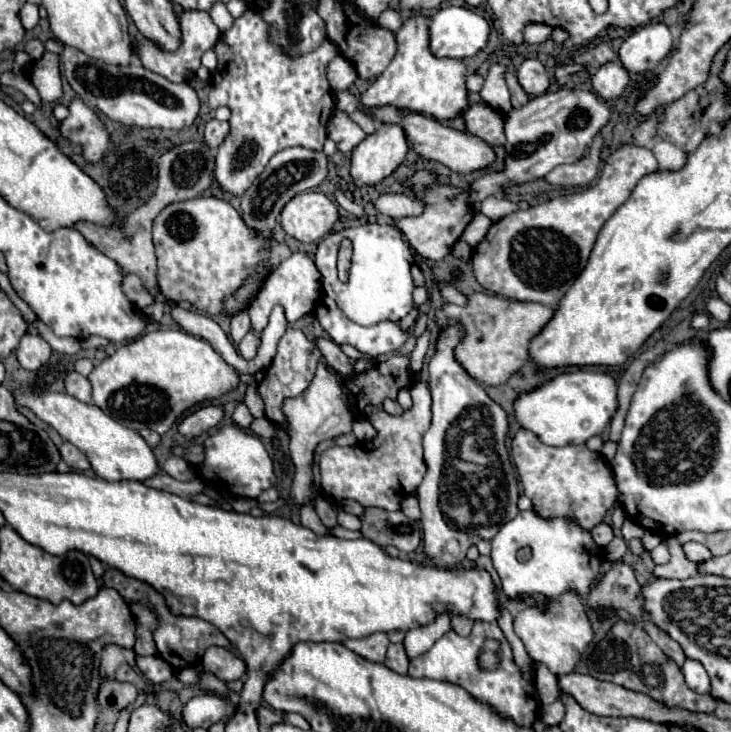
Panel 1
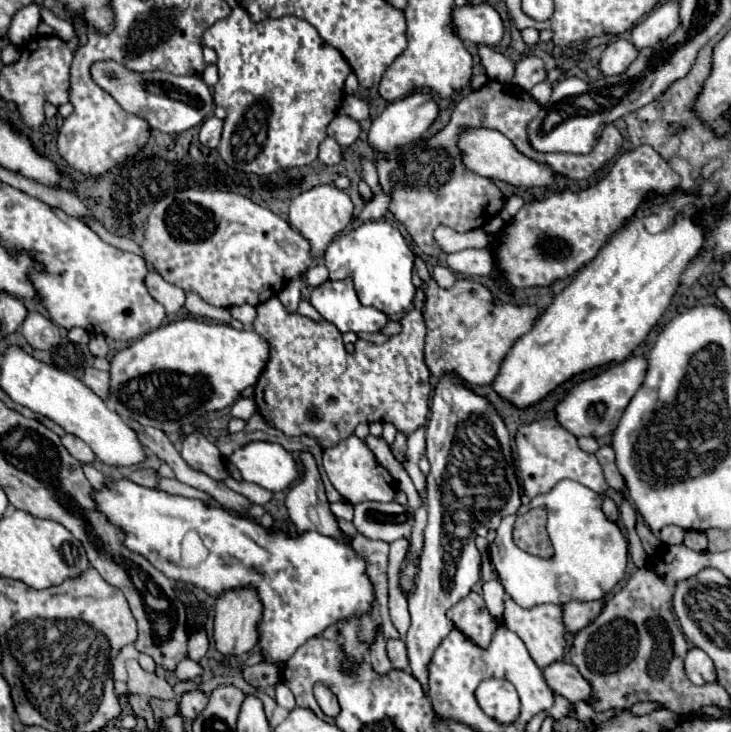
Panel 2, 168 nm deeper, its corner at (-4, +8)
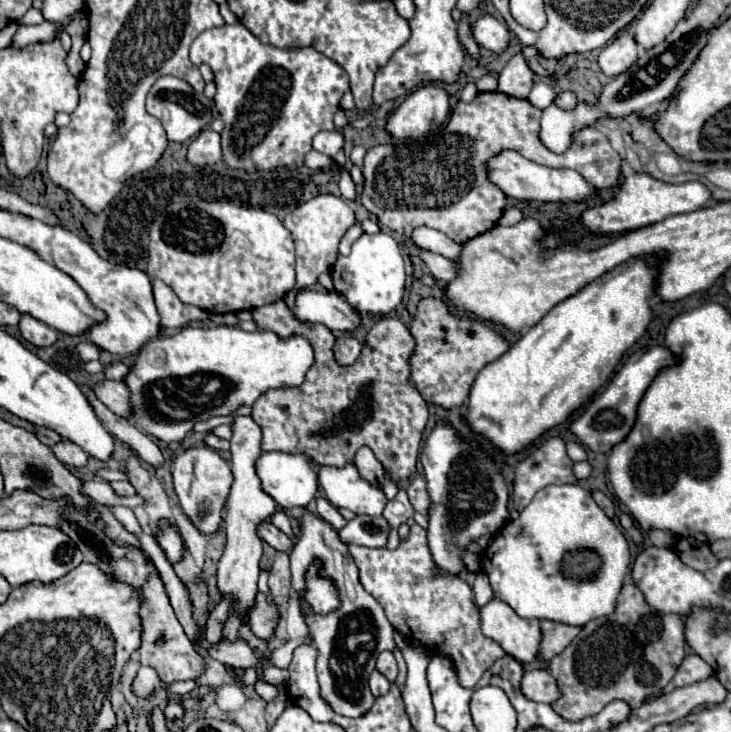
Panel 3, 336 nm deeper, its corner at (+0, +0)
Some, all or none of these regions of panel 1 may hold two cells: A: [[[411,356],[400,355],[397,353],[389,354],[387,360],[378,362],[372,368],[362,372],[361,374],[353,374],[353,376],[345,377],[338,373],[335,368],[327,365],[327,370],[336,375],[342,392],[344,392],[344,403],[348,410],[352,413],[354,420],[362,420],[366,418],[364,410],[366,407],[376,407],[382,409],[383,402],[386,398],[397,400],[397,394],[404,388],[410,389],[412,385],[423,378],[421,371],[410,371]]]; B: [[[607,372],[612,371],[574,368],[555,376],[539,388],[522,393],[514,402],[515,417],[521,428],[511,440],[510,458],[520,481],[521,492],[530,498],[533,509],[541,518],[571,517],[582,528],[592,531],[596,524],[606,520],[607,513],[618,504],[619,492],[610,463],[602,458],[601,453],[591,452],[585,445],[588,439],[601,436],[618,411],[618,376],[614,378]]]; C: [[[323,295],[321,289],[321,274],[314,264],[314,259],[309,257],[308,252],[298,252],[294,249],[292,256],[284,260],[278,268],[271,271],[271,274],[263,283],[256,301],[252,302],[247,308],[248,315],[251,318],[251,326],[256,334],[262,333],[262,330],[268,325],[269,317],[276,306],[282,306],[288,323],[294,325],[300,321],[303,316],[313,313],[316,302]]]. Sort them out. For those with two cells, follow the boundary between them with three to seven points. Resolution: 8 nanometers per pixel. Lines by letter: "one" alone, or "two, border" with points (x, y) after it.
A: one
B: two, border (521, 428), (529, 429), (548, 445), (584, 444)
C: one

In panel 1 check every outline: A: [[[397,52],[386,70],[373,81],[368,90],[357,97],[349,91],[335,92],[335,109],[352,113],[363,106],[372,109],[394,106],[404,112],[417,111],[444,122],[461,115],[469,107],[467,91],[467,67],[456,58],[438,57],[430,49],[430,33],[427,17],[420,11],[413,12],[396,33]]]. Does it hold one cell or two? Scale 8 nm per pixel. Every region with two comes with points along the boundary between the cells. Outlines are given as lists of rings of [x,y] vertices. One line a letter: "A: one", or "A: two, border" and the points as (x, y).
A: one

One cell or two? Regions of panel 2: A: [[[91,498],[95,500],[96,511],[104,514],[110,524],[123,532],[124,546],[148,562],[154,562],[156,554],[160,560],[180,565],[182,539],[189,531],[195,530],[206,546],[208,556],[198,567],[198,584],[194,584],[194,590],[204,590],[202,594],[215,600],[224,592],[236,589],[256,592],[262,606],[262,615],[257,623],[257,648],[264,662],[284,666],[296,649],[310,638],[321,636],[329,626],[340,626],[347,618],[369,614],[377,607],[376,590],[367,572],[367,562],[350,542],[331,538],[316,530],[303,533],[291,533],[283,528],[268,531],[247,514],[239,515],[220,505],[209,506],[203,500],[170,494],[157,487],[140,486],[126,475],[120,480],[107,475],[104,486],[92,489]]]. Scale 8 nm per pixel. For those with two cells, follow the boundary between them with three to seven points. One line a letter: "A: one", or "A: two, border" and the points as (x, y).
A: one

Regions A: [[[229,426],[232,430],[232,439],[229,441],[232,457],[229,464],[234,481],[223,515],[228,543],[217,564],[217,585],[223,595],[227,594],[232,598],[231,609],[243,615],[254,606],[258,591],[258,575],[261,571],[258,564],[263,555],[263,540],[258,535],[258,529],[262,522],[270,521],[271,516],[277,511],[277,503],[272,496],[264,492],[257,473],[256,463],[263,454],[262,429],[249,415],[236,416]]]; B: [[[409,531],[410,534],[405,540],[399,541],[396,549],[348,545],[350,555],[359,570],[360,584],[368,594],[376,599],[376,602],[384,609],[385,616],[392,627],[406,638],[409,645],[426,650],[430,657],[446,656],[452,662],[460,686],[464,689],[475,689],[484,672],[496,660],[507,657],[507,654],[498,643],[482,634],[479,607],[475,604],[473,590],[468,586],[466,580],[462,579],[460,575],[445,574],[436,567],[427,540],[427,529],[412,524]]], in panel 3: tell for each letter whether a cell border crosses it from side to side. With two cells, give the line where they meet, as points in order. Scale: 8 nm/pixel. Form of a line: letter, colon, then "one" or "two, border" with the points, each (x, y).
A: one
B: one

